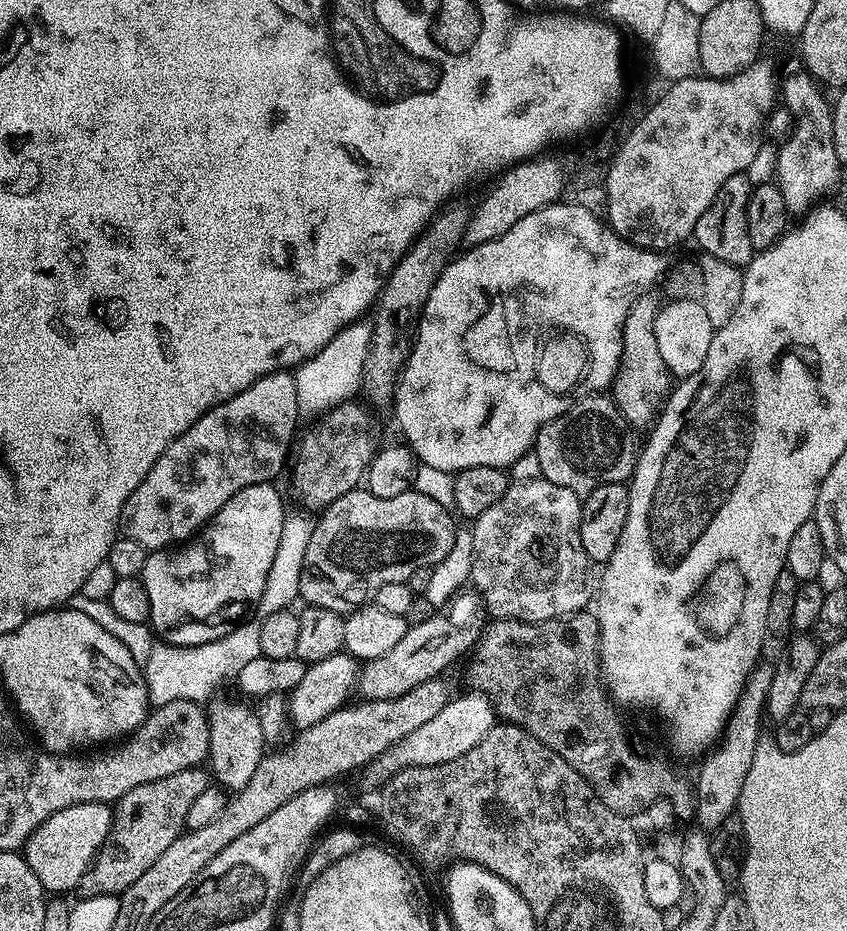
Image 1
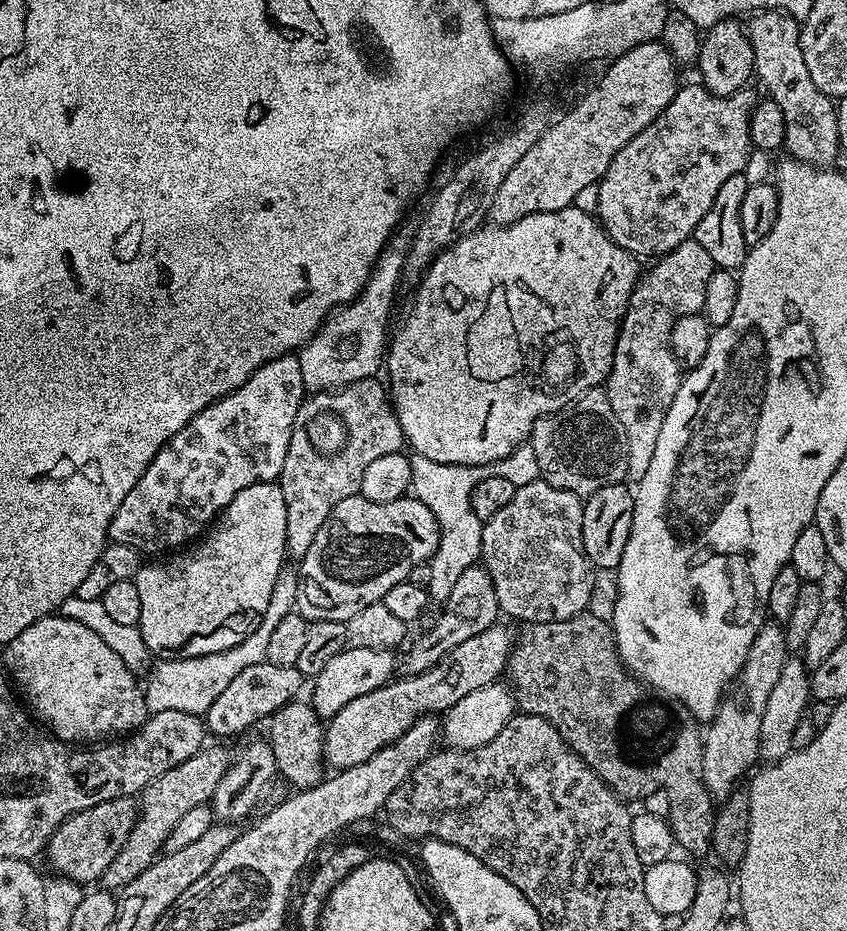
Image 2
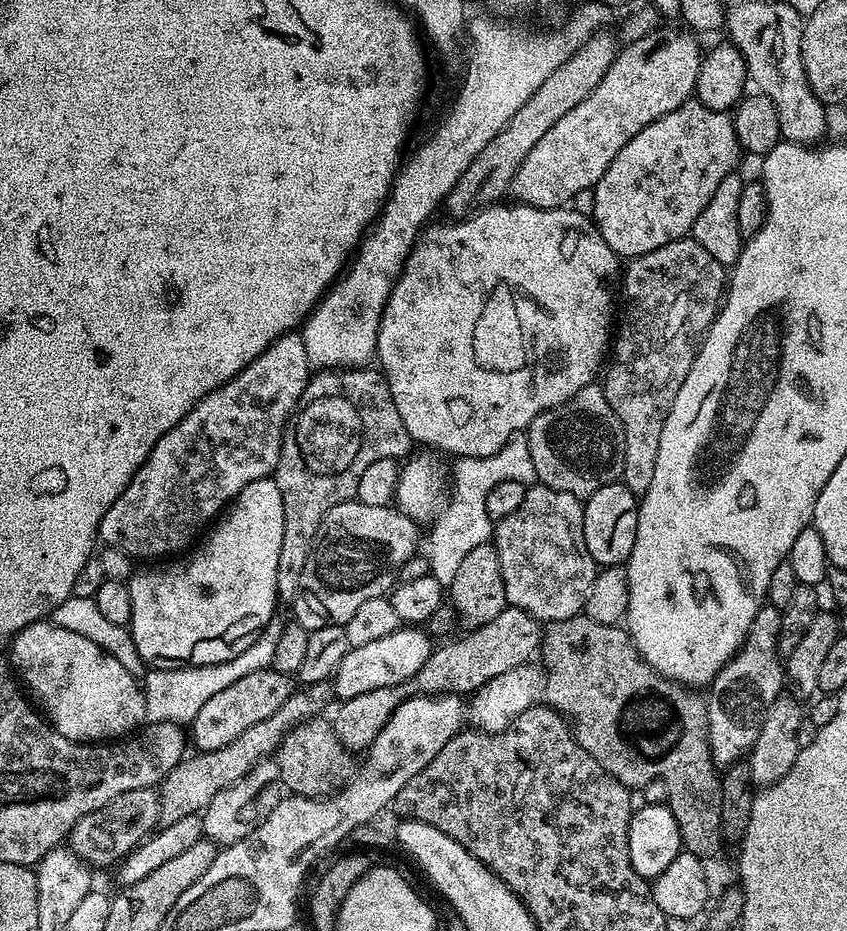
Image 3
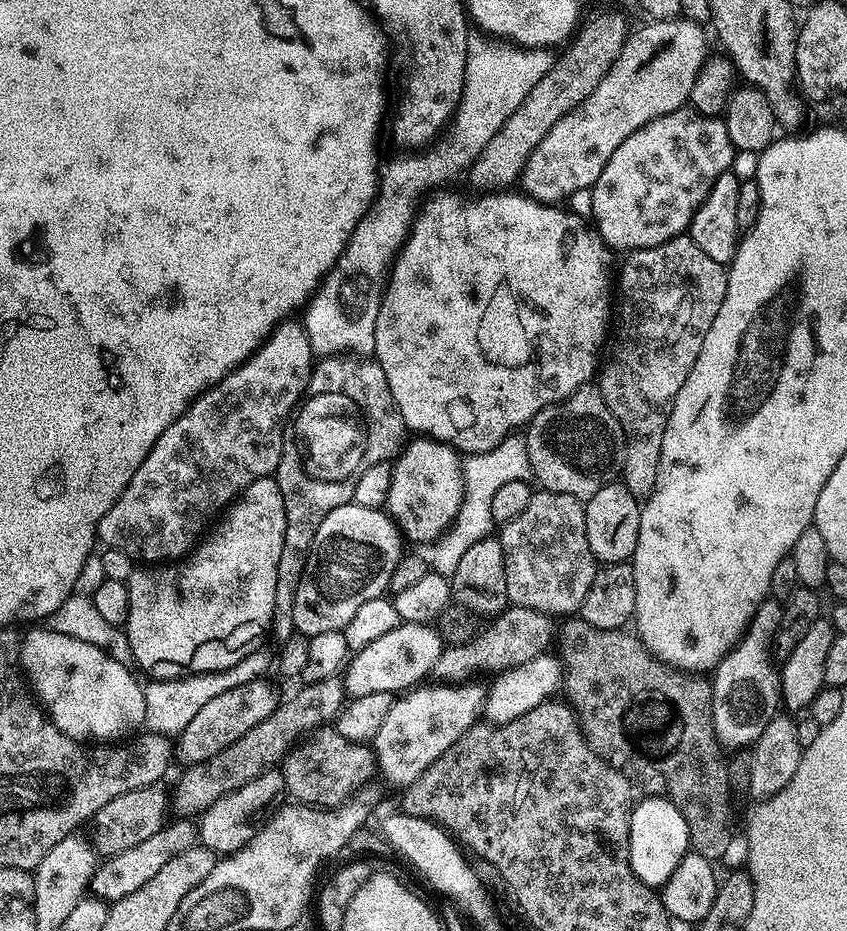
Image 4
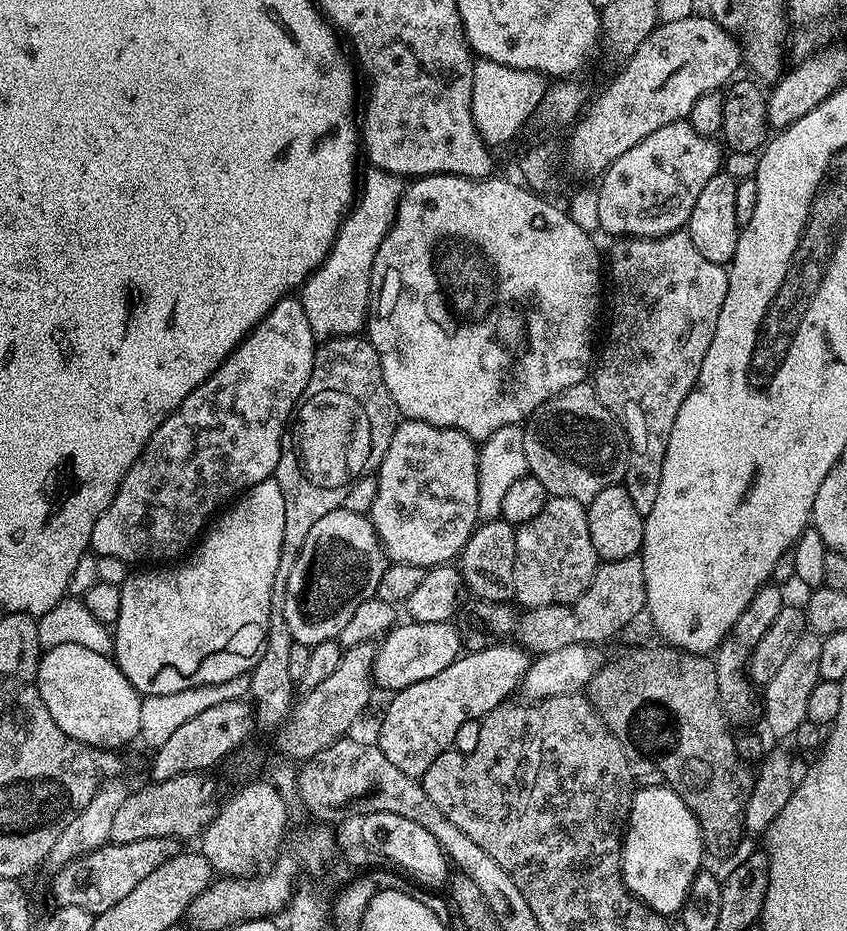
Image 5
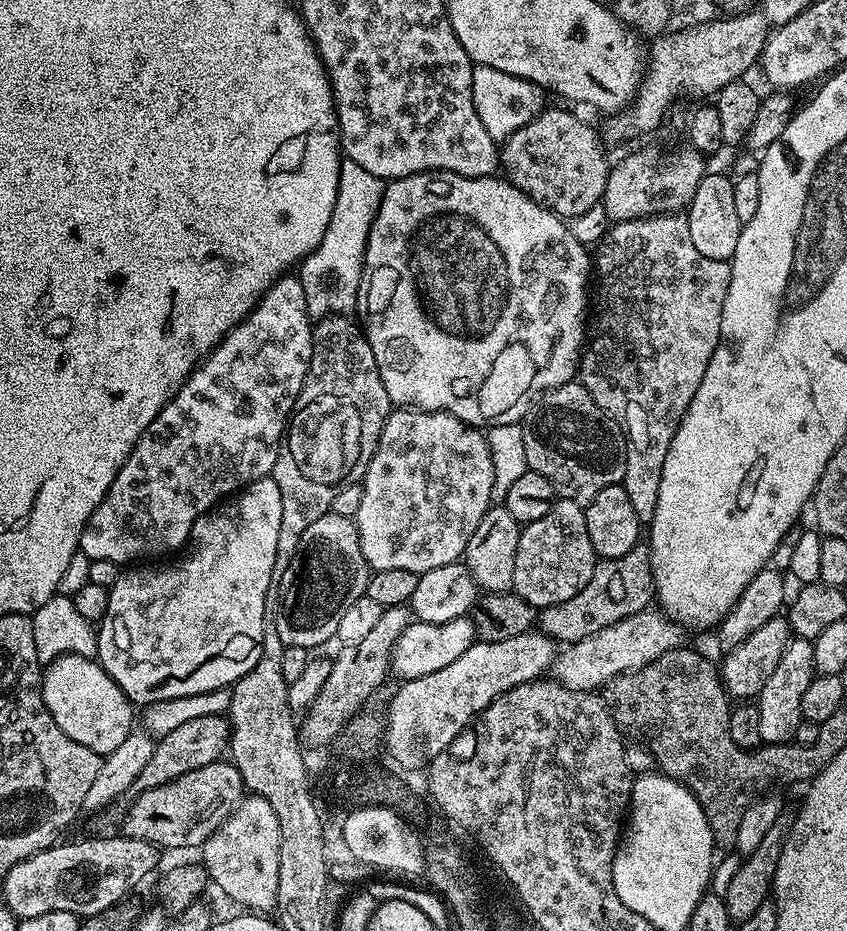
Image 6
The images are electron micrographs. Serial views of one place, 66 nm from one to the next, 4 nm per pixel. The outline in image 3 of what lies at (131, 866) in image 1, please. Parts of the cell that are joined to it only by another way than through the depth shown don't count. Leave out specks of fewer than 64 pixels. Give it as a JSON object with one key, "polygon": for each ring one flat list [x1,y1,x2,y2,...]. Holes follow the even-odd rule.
{"polygon":[[327,683,310,684,301,687,299,690,293,691,290,699,287,700,281,708,274,710,274,714,270,714,270,718,266,718,262,722,257,722,256,725,250,726,250,730,246,730,246,734,238,734,238,738,234,738,234,742,230,742,230,746,222,746,218,750,210,750,209,752,199,752,181,760,180,765,174,770,170,770,170,774,165,776,158,785,160,824,173,824,174,822,178,822,178,818,186,818,187,816,195,816,203,813,204,808,210,806,210,802,214,802,214,794,218,794,218,790,222,790,226,786,234,786,234,782,243,780,244,775,247,774,259,760,269,759,269,757,275,753,276,749,279,748,280,743,284,741,286,733,289,732,295,724,319,717,321,713,323,713,320,711,328,704,328,692,330,696,330,688]]}

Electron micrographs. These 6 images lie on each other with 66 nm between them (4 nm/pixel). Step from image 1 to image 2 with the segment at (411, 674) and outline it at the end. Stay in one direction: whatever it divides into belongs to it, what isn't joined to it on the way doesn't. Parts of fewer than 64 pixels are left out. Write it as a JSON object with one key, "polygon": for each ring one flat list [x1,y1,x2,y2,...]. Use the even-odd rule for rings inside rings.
{"polygon":[[483,566,465,570,462,578,458,578,450,598,443,601,438,626,424,630,424,633,413,642,412,649,402,656,402,668,405,668,403,671,411,674,430,670,447,652,454,650,454,646,462,646,466,638,474,638,474,634,482,634,482,630,497,623,500,615,498,594,494,594,494,582,490,574]]}

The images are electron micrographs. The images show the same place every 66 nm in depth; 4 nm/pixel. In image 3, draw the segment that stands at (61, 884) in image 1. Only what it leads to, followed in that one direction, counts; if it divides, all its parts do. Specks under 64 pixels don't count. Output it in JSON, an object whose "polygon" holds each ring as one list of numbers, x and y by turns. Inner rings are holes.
{"polygon":[[157,789,126,790,126,794,118,794,118,798,106,802,106,806,96,812,86,814,72,827,70,847,85,864,99,870,123,860,140,845,141,840,148,839,159,824,160,798]]}

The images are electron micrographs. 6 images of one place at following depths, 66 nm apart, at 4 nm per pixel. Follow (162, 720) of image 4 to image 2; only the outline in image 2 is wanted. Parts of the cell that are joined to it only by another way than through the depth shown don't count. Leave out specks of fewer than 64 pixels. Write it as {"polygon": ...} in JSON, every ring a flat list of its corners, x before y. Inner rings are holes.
{"polygon":[[282,574,274,582,274,594,270,594,270,606,266,606,264,615,260,617,256,629,238,646,234,646,225,652,218,654,206,654,195,656,185,660,169,660,160,658,153,663,152,671,146,677,143,685,144,705,149,713,162,710,186,710,186,714,194,714,203,717,214,706,214,698,246,670,246,666,262,664,266,661,266,645,270,643,270,634,286,614,290,614,296,607,296,595,298,594,298,580,295,575]]}

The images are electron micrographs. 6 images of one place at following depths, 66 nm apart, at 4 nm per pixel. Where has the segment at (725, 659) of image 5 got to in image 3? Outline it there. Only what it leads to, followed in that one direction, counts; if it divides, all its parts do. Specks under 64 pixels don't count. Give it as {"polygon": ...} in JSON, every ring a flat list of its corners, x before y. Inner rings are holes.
{"polygon":[[765,606,758,610,744,639,744,645,721,672,712,679,706,699,709,712,709,748,716,766,729,766,752,751,766,722,770,706,782,694,786,668,779,650,782,630,781,609]]}

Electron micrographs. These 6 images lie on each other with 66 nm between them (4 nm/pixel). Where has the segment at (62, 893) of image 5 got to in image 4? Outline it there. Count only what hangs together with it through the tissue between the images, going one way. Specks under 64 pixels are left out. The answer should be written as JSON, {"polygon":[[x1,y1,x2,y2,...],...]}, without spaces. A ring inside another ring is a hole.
{"polygon":[[184,820,181,824,165,823,158,834,150,834,146,842,138,842,138,846,130,846,130,850,122,850,118,854,101,859,96,865,96,870,92,875,90,883,90,892,93,897,99,898,105,902,115,902,126,898,126,894,134,894,138,886,146,886,170,858,182,854,182,850,190,850,197,847,198,828,195,823]]}

